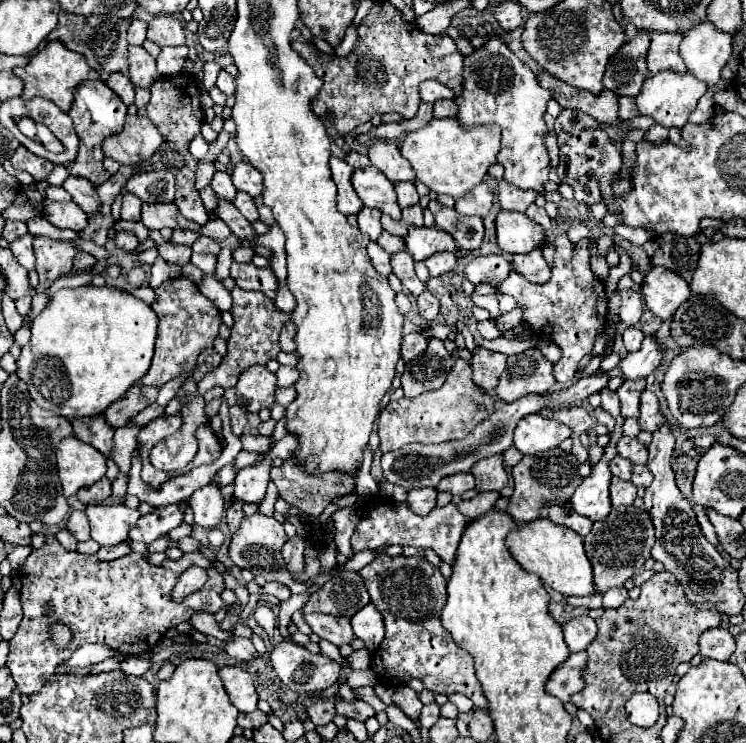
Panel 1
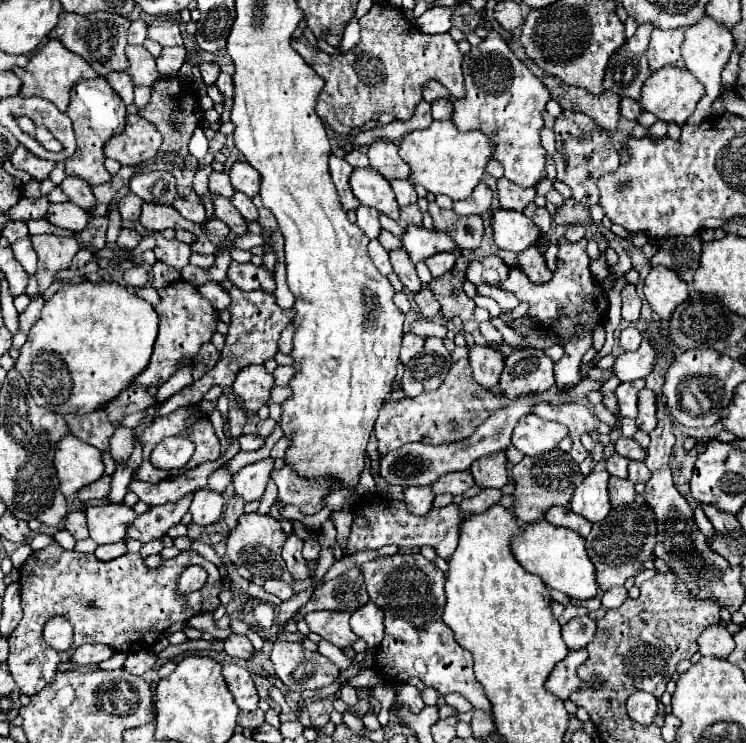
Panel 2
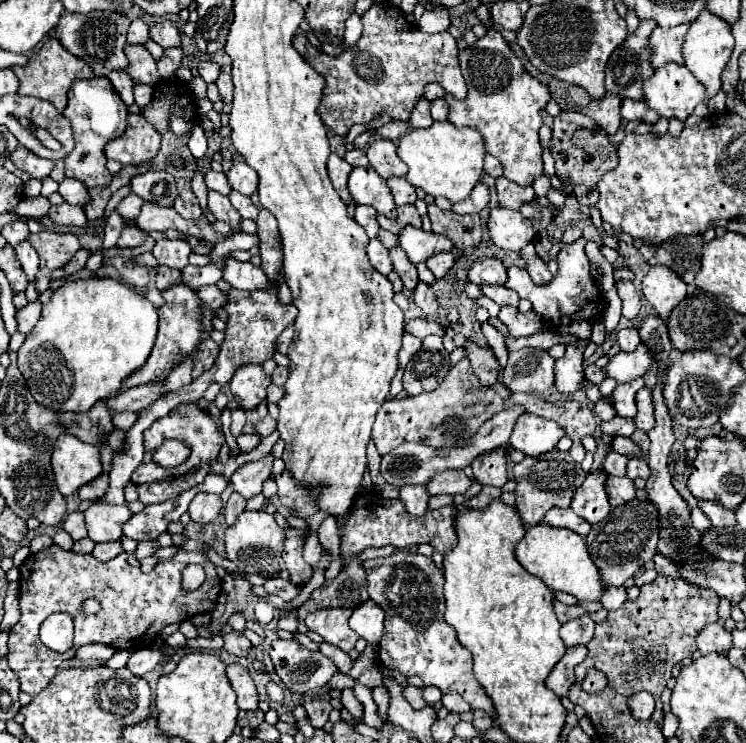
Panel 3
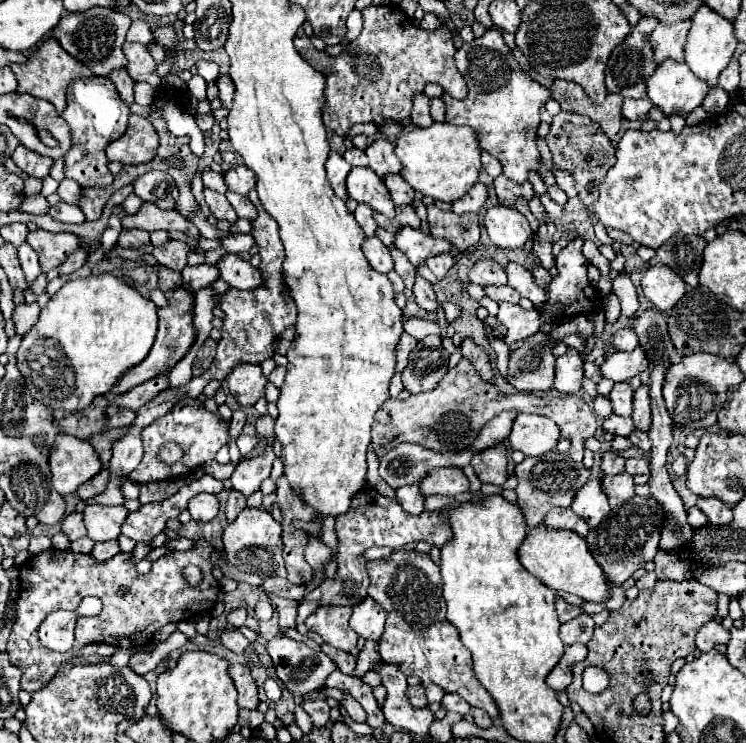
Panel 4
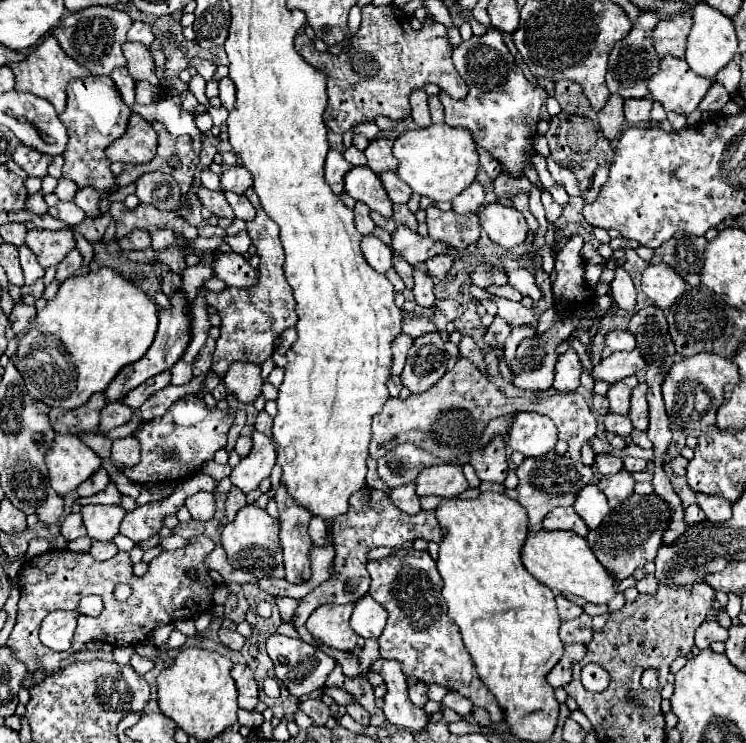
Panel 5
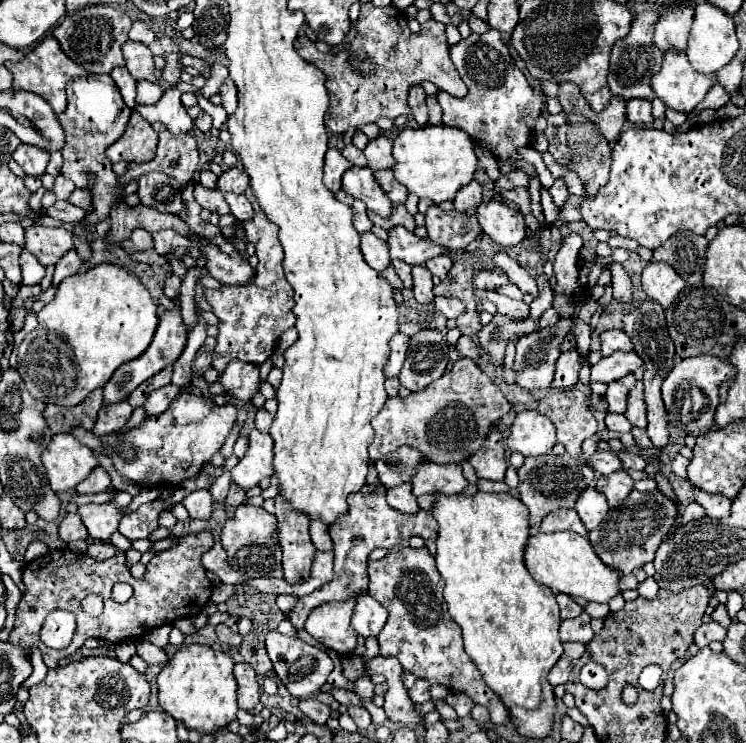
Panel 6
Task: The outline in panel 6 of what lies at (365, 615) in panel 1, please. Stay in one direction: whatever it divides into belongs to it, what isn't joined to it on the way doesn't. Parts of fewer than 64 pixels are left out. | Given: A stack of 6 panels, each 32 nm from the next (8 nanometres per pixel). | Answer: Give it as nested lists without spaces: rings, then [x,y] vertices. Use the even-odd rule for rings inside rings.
[[[360,594],[356,600],[356,608],[352,614],[352,628],[356,634],[368,638],[368,636],[378,636],[380,628],[384,628],[388,618],[386,608],[376,602],[370,594]]]

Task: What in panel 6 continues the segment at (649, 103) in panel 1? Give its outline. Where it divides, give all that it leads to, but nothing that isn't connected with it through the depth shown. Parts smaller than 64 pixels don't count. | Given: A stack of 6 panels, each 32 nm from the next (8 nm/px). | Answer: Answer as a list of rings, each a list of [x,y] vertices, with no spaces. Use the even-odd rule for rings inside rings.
[[[670,50],[664,54],[662,68],[656,76],[652,76],[650,84],[654,96],[660,98],[666,108],[690,114],[716,84],[716,76],[696,72],[686,54],[676,54]]]

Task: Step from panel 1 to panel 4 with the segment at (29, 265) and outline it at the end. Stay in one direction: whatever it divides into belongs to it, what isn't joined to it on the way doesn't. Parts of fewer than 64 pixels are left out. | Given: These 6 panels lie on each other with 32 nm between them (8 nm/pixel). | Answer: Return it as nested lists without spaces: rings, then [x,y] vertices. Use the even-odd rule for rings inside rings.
[[[28,242],[20,244],[16,250],[18,250],[18,260],[20,260],[20,264],[22,264],[22,270],[24,270],[24,274],[26,274],[26,282],[32,284],[32,282],[36,280],[36,276],[40,274],[38,256],[36,256],[36,252],[32,250],[32,246],[30,246]]]

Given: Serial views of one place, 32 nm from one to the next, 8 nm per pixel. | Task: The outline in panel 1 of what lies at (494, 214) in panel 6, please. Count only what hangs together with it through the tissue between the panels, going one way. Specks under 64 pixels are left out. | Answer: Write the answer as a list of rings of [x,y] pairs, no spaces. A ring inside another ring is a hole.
[[[500,212],[496,218],[496,240],[504,252],[528,254],[546,244],[546,230],[520,212]]]

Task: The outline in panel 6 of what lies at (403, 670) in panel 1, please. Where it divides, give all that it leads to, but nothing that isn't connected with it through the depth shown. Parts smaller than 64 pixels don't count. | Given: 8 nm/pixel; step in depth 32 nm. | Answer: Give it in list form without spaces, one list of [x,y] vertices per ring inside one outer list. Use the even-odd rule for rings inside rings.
[[[398,548],[382,560],[370,562],[368,574],[368,594],[388,610],[388,622],[378,636],[380,656],[394,656],[400,660],[402,668],[412,672],[416,678],[428,680],[430,684],[442,684],[470,696],[474,704],[488,708],[492,724],[508,722],[506,706],[500,704],[500,698],[484,684],[478,668],[464,652],[460,626],[448,616],[442,596],[444,580],[436,570],[434,556],[428,548]]]

